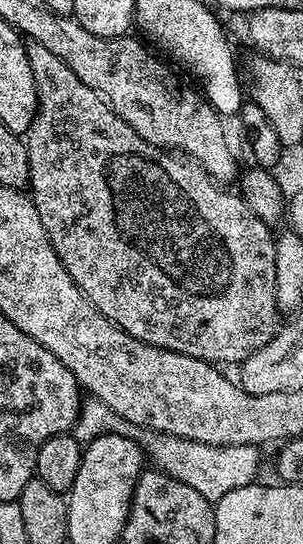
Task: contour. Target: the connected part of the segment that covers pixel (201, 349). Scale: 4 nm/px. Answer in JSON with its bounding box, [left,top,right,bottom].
[23,42,279,364]

